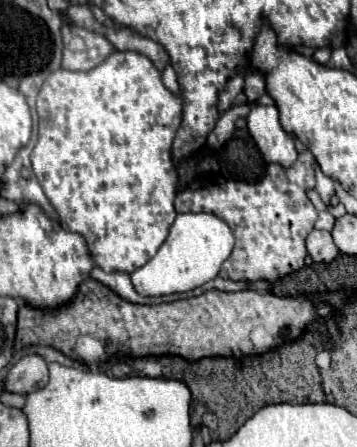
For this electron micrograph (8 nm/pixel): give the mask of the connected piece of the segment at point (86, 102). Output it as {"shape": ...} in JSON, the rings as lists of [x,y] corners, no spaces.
{"shape":[[[112,52],[102,64],[98,64],[96,68],[88,70],[88,72],[72,72],[72,70],[56,70],[52,72],[38,94],[36,100],[36,108],[38,108],[38,142],[32,150],[32,170],[42,186],[42,190],[46,192],[48,200],[52,202],[52,206],[56,208],[60,222],[72,230],[78,232],[86,238],[88,248],[94,256],[94,262],[104,270],[104,272],[134,272],[138,270],[142,264],[146,264],[146,260],[150,260],[156,250],[164,244],[168,232],[170,232],[170,224],[176,218],[176,210],[174,210],[174,196],[176,196],[176,184],[178,184],[178,172],[172,164],[170,158],[170,148],[172,148],[172,140],[176,136],[176,130],[180,126],[180,118],[182,118],[182,102],[178,96],[170,94],[160,78],[160,72],[154,68],[154,64],[138,54],[138,52]]]}

